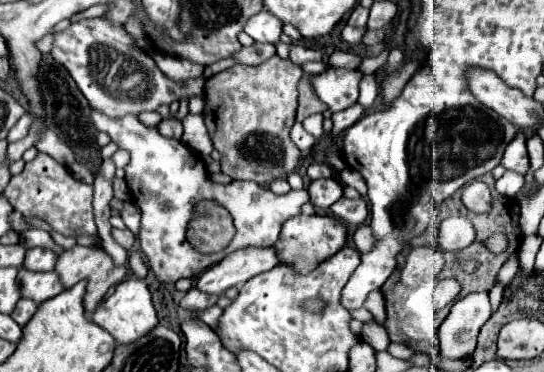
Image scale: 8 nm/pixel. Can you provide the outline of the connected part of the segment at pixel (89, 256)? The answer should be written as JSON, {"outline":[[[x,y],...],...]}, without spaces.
{"outline":[[[73,246],[71,250],[65,250],[55,268],[67,288],[75,286],[79,280],[89,280],[85,294],[89,314],[95,312],[107,290],[121,284],[129,274],[127,266],[117,266],[103,248],[93,246]]]}

